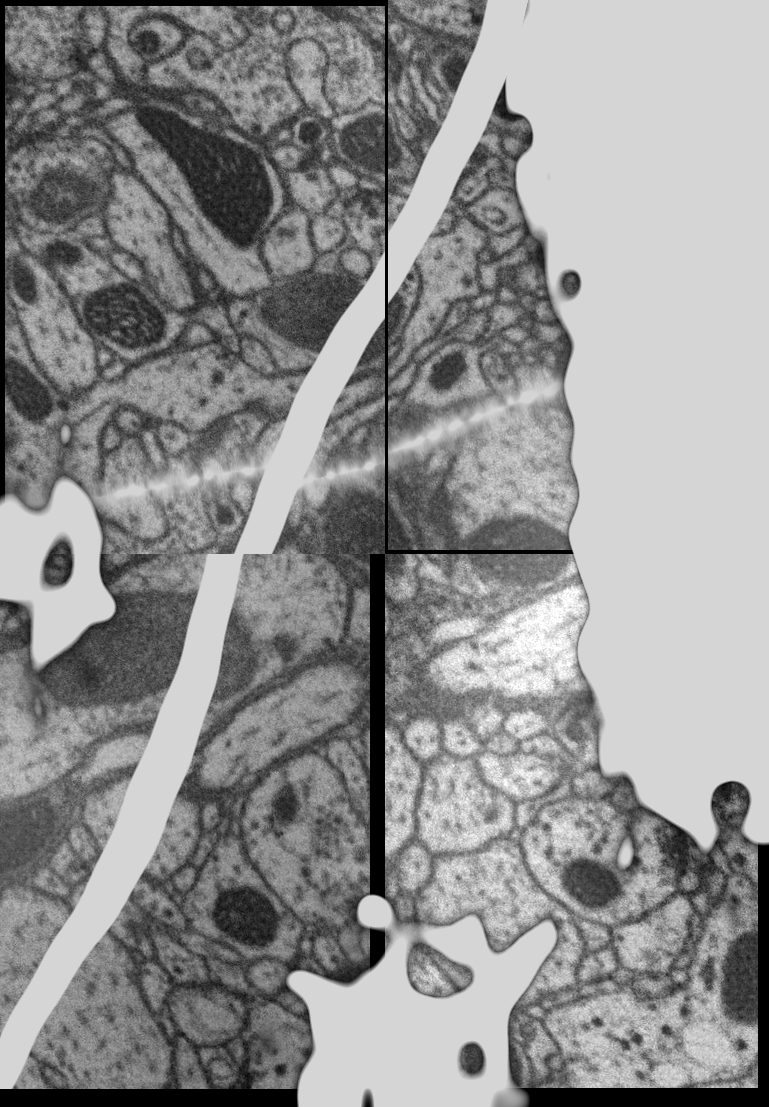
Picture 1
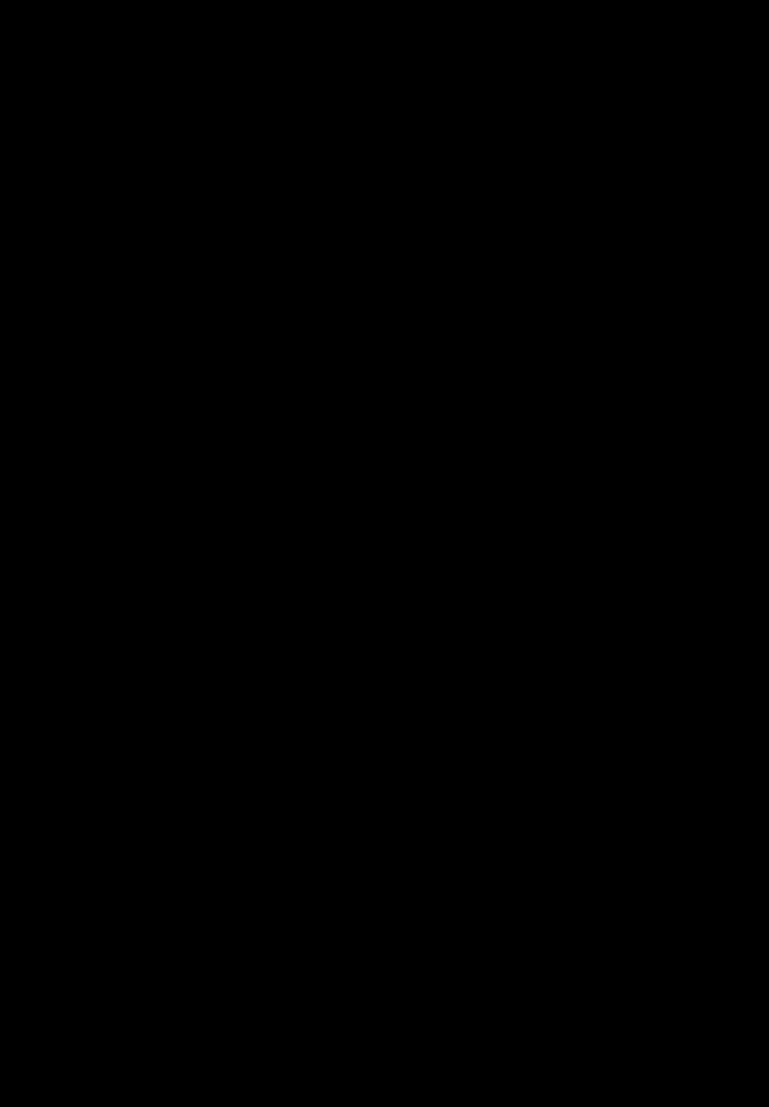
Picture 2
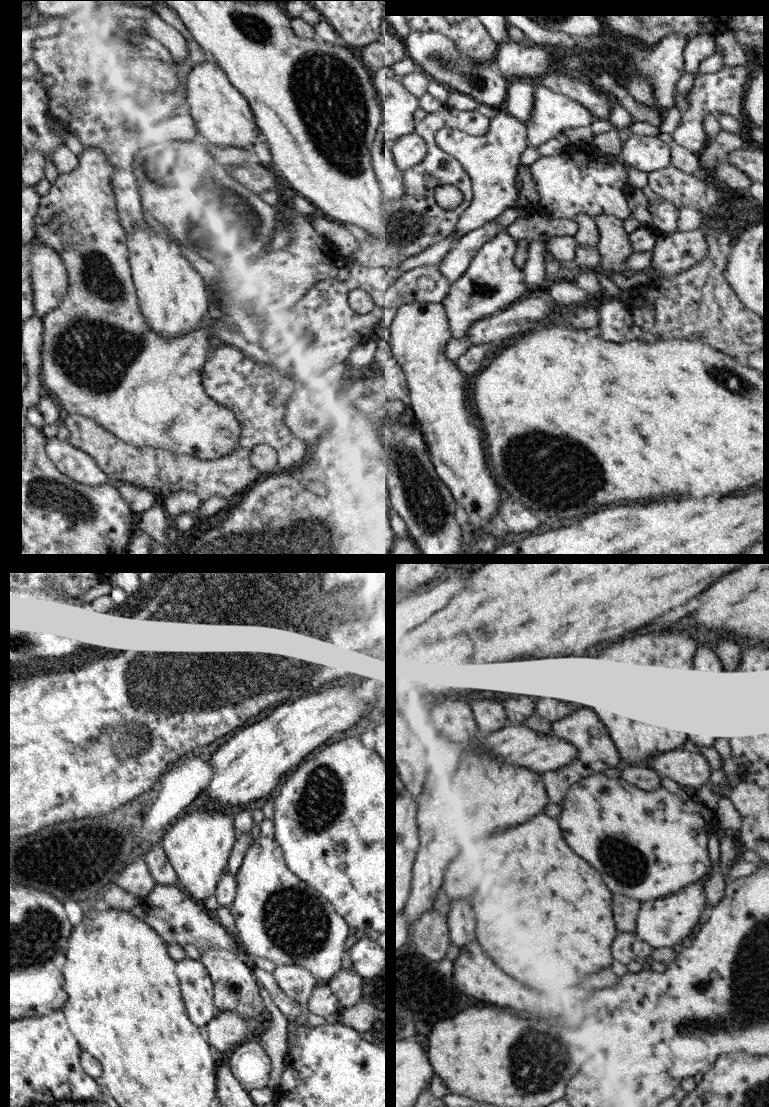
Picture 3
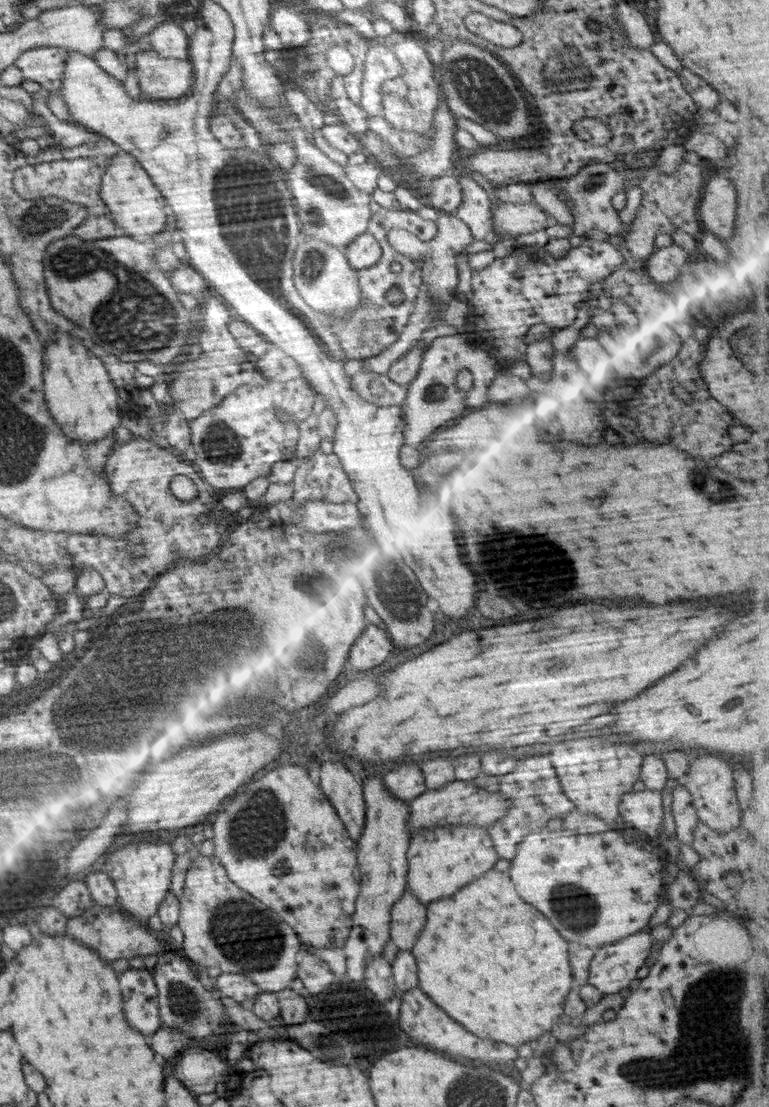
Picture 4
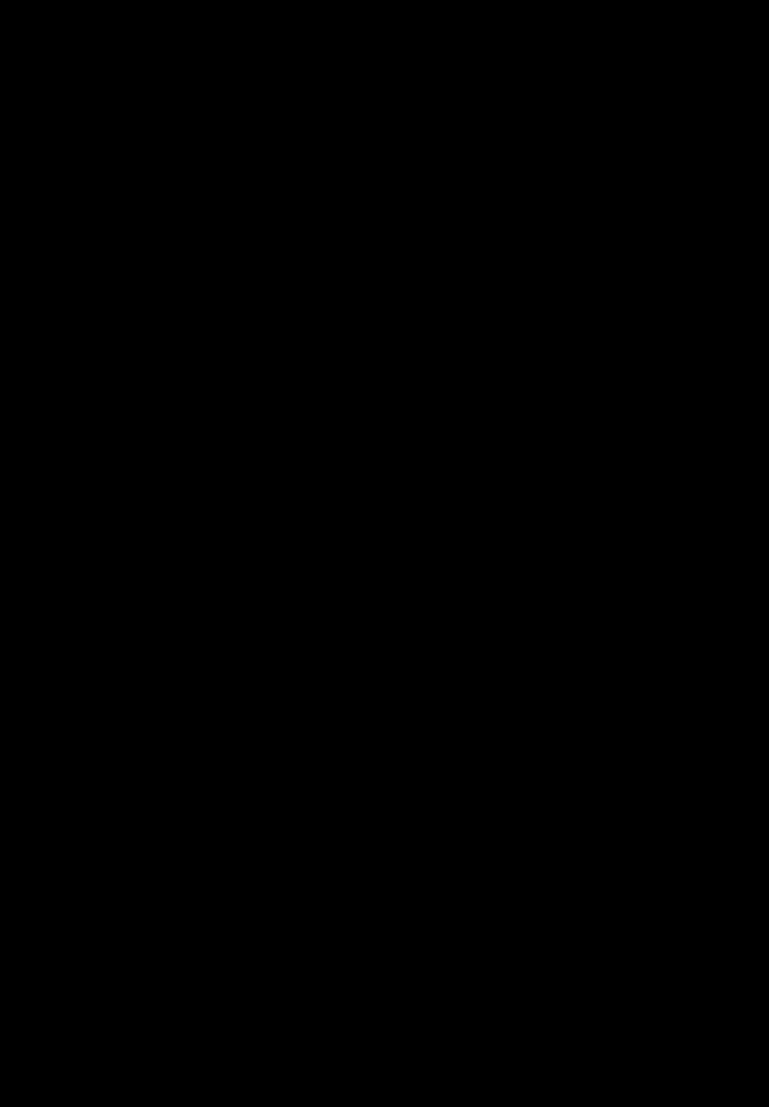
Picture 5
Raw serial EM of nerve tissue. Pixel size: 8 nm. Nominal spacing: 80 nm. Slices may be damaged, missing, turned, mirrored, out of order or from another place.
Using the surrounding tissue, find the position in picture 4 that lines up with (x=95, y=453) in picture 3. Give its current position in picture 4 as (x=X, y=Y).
(x=7, y=536)

